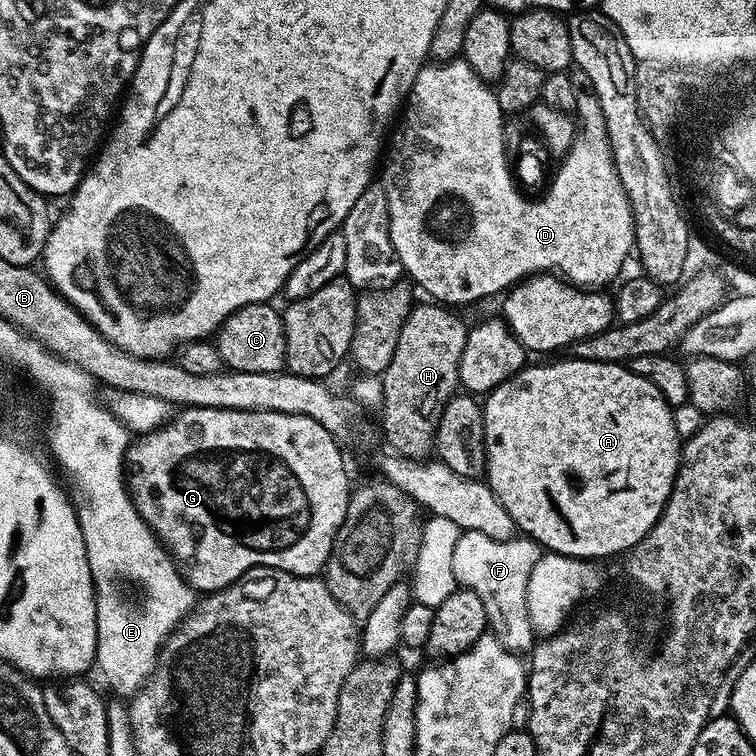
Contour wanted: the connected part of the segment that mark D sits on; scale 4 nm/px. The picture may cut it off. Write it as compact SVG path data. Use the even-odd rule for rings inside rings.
M463 58L425 63L414 78L402 115L391 129L382 156L382 183L386 190L386 206L390 210L392 254L403 275L419 291L421 288L428 295L425 297L445 306L472 304L475 300L488 298L488 288L484 284L486 274L492 272L492 268L488 268L488 252L504 252L504 260L520 256L520 272L525 272L528 277L533 274L555 274L585 290L603 289L603 284L610 283L623 270L628 255L632 256L634 252L635 218L632 216L626 190L616 173L598 98L591 94L581 95L578 100L579 112L579 131L575 133L572 148L559 161L560 169L556 177L551 177L546 188L548 193L541 200L527 200L528 196L514 179L504 148L503 126L506 113L499 108L497 93L481 80L479 74ZM440 192L460 192L460 196L468 196L468 200L472 200L467 211L470 213L472 229L476 232L476 248L464 248L464 252L472 252L472 260L468 260L468 264L478 266L480 286L472 285L472 268L464 268L464 272L456 268L464 256L452 256L452 264L444 264L444 244L436 243L436 240L430 240L424 235L424 208L428 208L428 204L432 204Z

